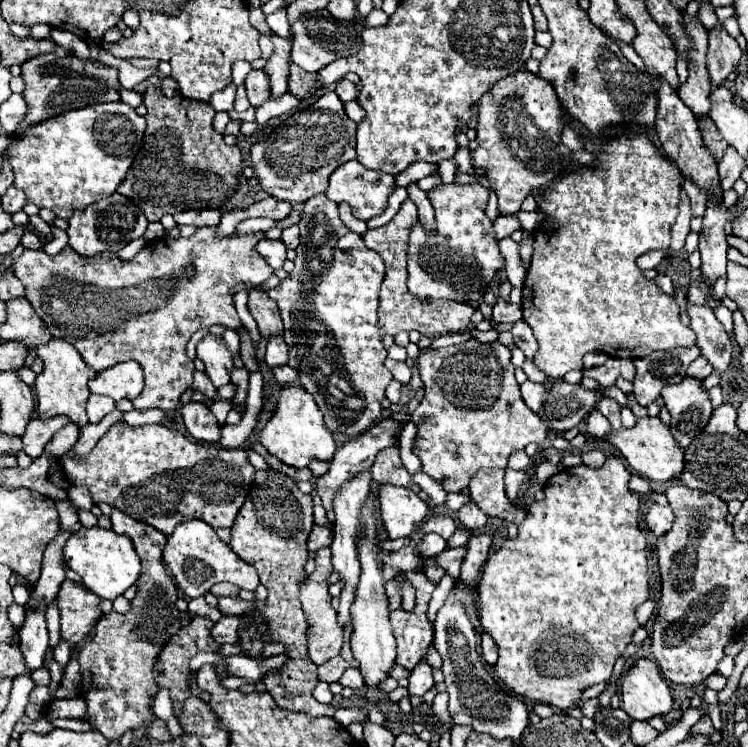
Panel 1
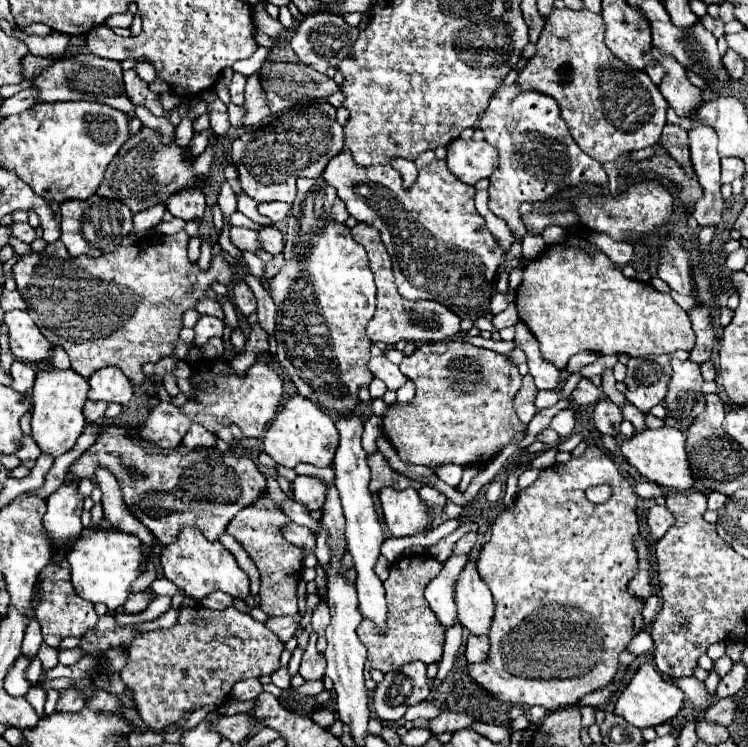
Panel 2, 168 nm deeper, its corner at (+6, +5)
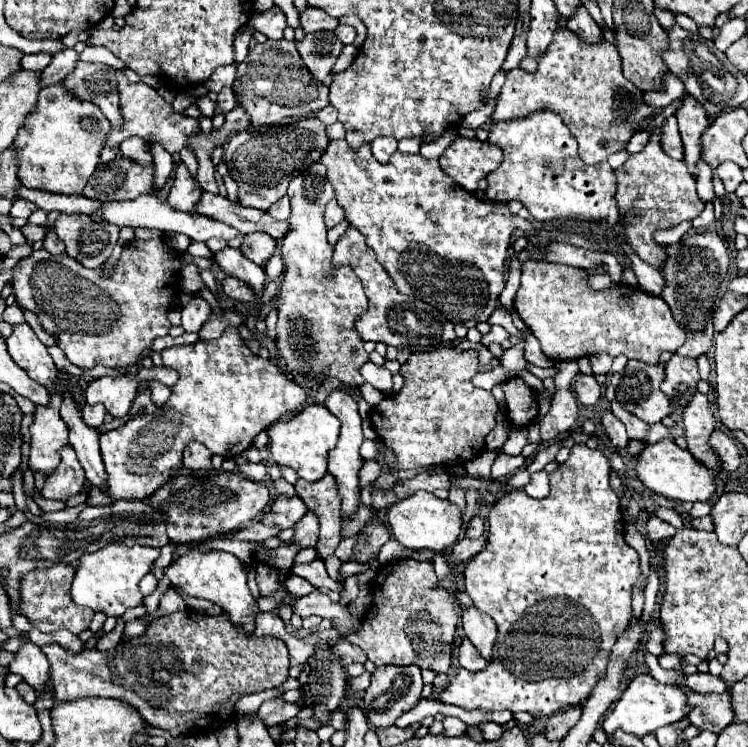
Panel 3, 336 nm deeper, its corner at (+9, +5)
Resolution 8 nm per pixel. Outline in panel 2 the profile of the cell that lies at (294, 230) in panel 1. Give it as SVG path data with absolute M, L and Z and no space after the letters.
M269 226L269 228L263 228L259 230L259 240L263 244L263 250L267 250L269 254L279 254L283 250L283 244L285 244L285 234L275 228L275 226Z

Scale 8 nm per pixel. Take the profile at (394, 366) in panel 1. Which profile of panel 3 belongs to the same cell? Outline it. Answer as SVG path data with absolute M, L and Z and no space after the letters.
M366 362L360 372L362 372L364 380L368 384L372 384L374 388L378 388L380 392L386 392L386 390L392 388L392 374L384 366L376 366L372 362Z

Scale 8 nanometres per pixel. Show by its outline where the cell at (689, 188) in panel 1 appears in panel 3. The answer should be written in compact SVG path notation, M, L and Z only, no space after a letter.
M670 116L664 120L662 124L662 150L674 158L674 160L682 160L684 158L684 148L682 148L682 142L680 142L680 132L678 132L678 124L676 124L676 118Z

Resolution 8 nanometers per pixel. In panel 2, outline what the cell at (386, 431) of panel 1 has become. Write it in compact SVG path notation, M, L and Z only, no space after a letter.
M297 476L293 482L293 498L301 504L305 504L309 510L321 510L327 496L327 482L319 482L319 478L313 476Z

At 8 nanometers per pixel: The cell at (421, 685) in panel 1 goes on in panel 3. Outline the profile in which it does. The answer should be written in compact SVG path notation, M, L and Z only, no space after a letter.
M380 666L372 674L372 682L362 698L364 714L372 726L392 726L398 716L412 710L420 702L422 676L418 666Z

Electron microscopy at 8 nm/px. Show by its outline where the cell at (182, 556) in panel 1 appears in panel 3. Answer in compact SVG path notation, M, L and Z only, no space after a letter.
M188 550L186 554L180 556L180 560L170 564L164 570L164 574L170 578L170 584L182 588L184 594L194 596L194 598L212 600L214 604L218 604L228 614L230 622L234 626L242 628L244 634L254 632L254 620L256 620L256 614L260 610L258 610L258 604L256 604L256 600L250 594L250 588L246 584L244 564L240 564L240 560L234 554L228 554L228 552L200 554L196 550Z

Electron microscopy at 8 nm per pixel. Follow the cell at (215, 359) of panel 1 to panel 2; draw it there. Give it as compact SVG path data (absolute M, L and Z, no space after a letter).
M201 316L201 320L195 326L195 346L203 348L211 338L221 338L225 330L223 320L211 318L211 316Z

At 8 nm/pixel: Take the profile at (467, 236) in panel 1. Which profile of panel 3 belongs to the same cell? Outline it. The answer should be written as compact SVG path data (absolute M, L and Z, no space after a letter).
M330 140L320 162L328 168L328 180L336 190L338 204L346 212L346 220L366 236L368 248L374 250L378 262L392 276L398 292L432 304L454 324L472 328L478 322L486 322L498 308L498 296L506 284L504 270L514 230L522 230L528 238L539 236L530 222L512 214L506 204L498 206L476 200L474 194L460 188L442 172L438 160L396 152L388 164L380 164L372 156L370 144L350 148L346 140Z

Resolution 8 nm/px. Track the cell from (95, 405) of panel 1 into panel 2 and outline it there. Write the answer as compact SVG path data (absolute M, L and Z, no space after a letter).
M87 400L85 406L83 406L83 414L85 414L85 418L89 422L97 422L97 420L103 418L105 408L107 408L107 402L91 402L91 400Z

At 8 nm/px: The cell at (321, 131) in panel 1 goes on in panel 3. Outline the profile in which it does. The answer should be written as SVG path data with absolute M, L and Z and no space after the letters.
M302 118L288 126L276 126L268 130L250 128L232 136L224 146L224 162L230 170L230 176L238 184L240 204L266 212L274 202L286 196L288 178L308 168L312 162L318 162L326 146L326 128L318 118Z

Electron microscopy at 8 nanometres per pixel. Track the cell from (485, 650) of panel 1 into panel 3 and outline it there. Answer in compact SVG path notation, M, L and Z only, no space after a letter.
M464 638L462 644L460 644L458 660L460 660L460 666L470 670L470 672L480 672L480 670L484 670L488 666L488 662L480 656L476 646L472 646L472 642L468 638Z

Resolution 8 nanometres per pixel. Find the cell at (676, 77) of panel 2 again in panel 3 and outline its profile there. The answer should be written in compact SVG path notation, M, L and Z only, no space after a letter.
M684 98L682 108L676 112L680 136L684 144L684 164L688 166L688 172L696 178L696 164L702 156L702 134L710 126L708 116L704 114L704 108L694 98Z

